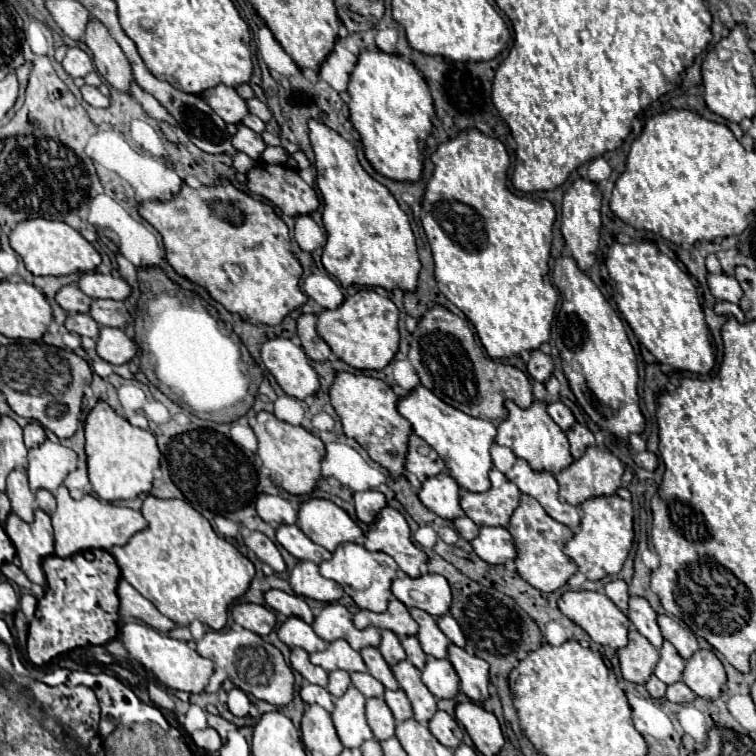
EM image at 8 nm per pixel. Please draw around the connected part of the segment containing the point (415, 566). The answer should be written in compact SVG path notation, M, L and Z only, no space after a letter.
M386 506L378 512L376 520L370 526L370 532L366 532L364 548L390 554L400 570L408 576L420 576L424 570L426 554L412 544L406 518L392 506Z

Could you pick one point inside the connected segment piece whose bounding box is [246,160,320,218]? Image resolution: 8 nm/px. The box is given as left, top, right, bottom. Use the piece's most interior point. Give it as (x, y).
(283, 186)

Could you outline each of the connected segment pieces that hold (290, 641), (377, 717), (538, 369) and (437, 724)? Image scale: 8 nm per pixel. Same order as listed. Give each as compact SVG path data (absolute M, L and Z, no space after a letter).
M290 616L286 622L278 628L278 638L288 646L288 648L304 648L306 652L316 652L316 650L326 650L326 642L316 636L310 624L304 620Z
M384 698L366 700L366 718L368 718L368 724L370 724L376 740L386 740L386 738L394 736L396 720L390 714L390 708L386 706Z
M534 350L532 356L530 356L530 362L528 362L528 374L538 380L538 382L548 382L548 378L552 376L554 372L554 362L550 356L546 356L544 352L540 350Z
M438 710L432 720L428 722L430 732L438 738L438 742L442 742L448 748L456 748L462 742L462 728L458 726L458 722L444 710Z

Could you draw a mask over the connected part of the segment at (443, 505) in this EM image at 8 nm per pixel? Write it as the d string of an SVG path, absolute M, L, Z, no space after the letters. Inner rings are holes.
M446 472L428 478L422 484L418 496L424 502L424 506L428 506L432 512L436 512L442 518L456 520L466 516L464 510L460 508L460 486Z

